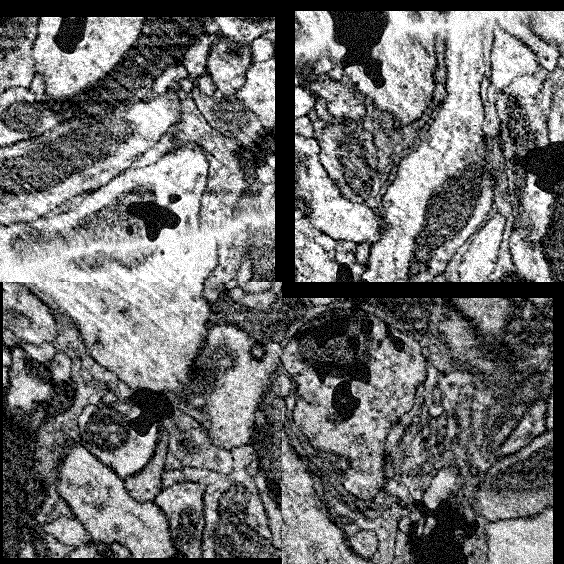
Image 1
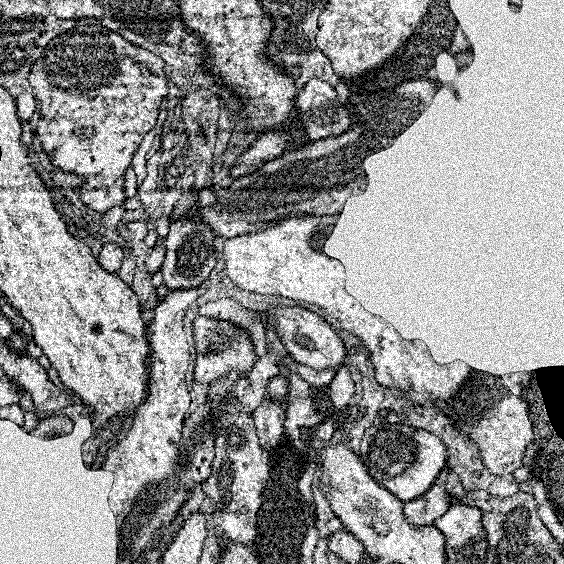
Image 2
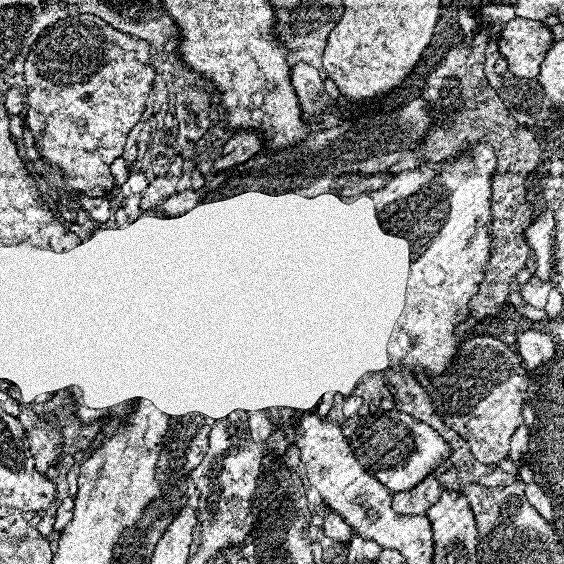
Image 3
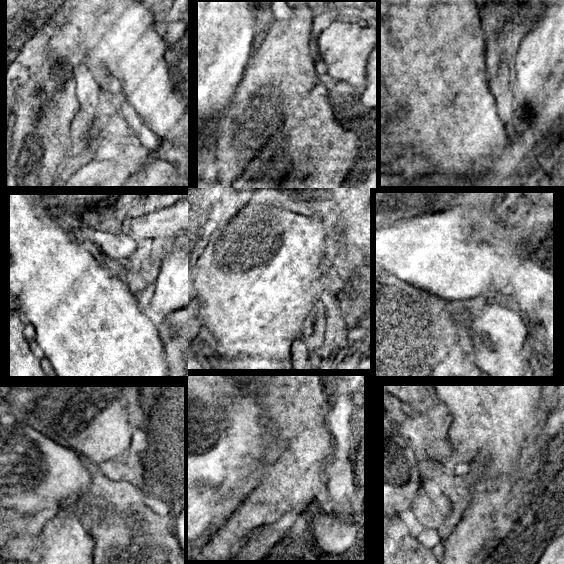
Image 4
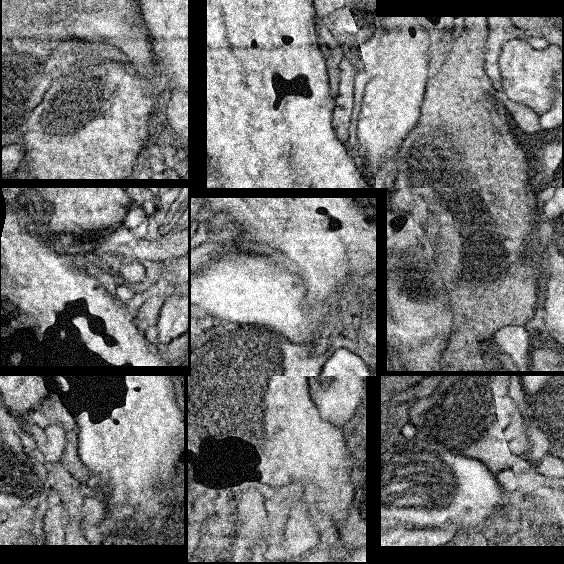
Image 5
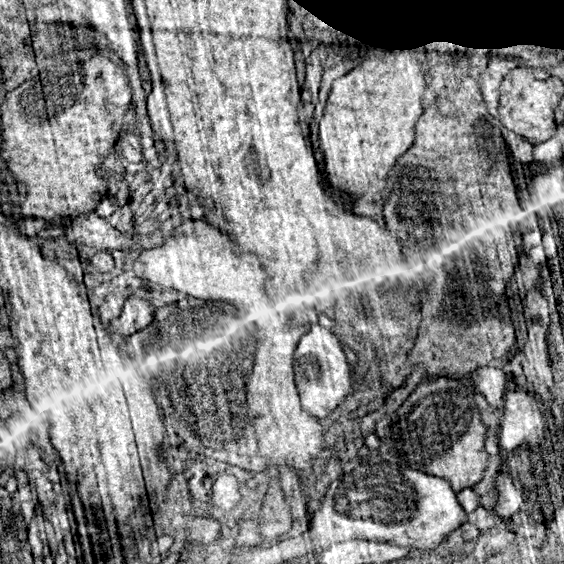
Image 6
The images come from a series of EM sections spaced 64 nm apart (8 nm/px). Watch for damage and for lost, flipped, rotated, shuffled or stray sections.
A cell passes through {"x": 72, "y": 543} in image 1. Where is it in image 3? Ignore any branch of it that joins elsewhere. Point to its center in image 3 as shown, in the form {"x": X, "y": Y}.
{"x": 335, "y": 527}

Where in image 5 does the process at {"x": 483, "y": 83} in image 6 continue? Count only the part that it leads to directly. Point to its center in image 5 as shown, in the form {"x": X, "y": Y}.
{"x": 501, "y": 29}

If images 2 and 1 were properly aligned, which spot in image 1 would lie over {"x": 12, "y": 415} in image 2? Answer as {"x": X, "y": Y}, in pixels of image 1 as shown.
{"x": 306, "y": 129}

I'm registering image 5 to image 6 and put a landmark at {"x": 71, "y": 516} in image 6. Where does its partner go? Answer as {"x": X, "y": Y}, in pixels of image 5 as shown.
{"x": 105, "y": 530}

